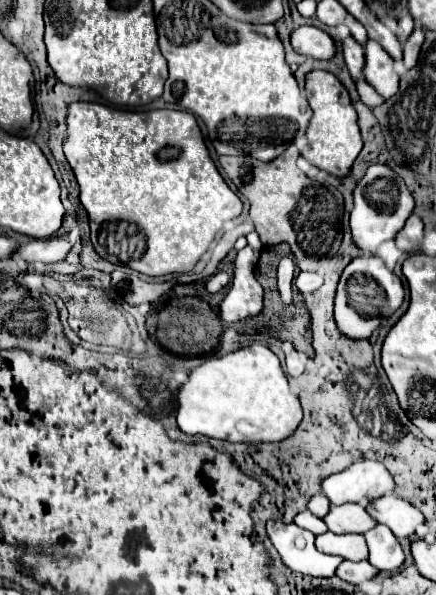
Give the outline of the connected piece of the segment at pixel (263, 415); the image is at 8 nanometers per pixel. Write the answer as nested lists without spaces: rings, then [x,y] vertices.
[[[253,343],[223,357],[207,359],[207,363],[191,371],[189,381],[179,391],[177,423],[187,435],[205,435],[231,443],[277,443],[293,435],[301,419],[303,415],[299,399],[291,393],[289,381],[281,369],[277,355],[261,343]]]

